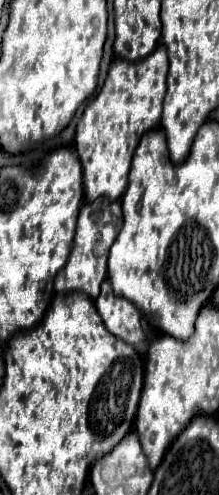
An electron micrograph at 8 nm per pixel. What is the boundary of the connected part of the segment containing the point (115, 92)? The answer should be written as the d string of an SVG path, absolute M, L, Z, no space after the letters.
M159 45L141 61L127 63L125 59L115 59L111 63L99 95L85 107L75 131L75 149L83 167L85 201L95 201L97 197L109 197L113 201L125 193L133 151L143 133L159 125L167 71L165 45Z

